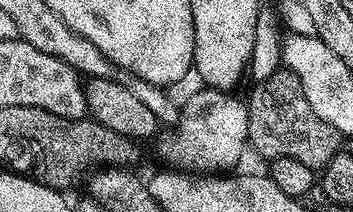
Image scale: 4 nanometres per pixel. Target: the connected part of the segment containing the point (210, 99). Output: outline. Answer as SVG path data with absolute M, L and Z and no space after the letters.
M205 86L180 105L179 115L171 130L163 132L156 137L157 156L165 163L162 165L185 174L225 174L236 169L233 167L240 162L245 148L247 152L249 109L242 101L240 104L233 94Z

